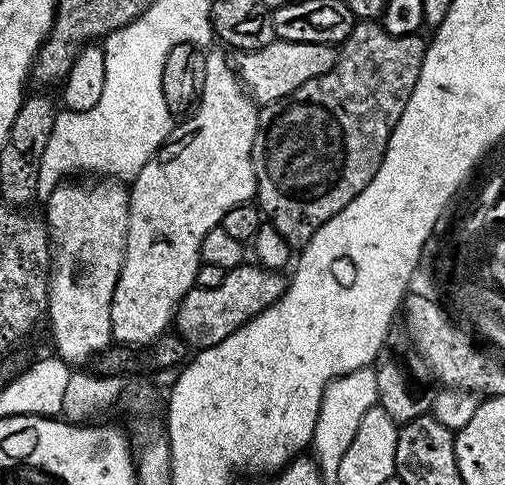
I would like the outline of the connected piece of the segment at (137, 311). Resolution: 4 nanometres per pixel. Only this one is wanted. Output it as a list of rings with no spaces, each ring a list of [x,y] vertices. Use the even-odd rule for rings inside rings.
[[[209,51],[204,61],[206,74],[194,111],[173,127],[171,137],[152,155],[150,162],[142,166],[130,184],[130,226],[126,232],[126,254],[118,286],[114,288],[114,302],[110,306],[112,339],[124,346],[148,346],[169,331],[176,307],[196,283],[201,265],[202,238],[206,238],[211,228],[220,227],[220,219],[226,210],[249,203],[256,194],[252,147],[260,121],[258,105],[240,83],[235,67],[222,53]]]

